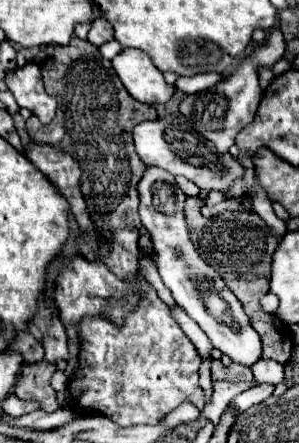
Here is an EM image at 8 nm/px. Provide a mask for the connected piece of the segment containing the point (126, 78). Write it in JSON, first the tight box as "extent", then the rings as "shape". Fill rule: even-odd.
{"extent":[112,48,176,104],"shape":[[[124,48],[114,60],[112,66],[126,86],[128,94],[144,104],[166,104],[176,94],[176,86],[166,84],[162,72],[152,64],[148,54],[142,50]]]}

